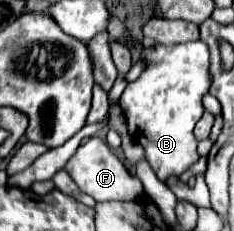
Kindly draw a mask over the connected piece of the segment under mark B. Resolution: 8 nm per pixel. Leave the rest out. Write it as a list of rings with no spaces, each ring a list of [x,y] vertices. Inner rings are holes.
[[[186,42],[176,46],[156,44],[148,48],[146,56],[152,62],[138,80],[130,82],[122,92],[118,104],[126,116],[130,136],[144,148],[146,160],[156,172],[158,180],[166,182],[170,176],[180,176],[198,162],[196,138],[192,134],[196,122],[204,114],[202,96],[208,92],[210,50],[204,42]]]

